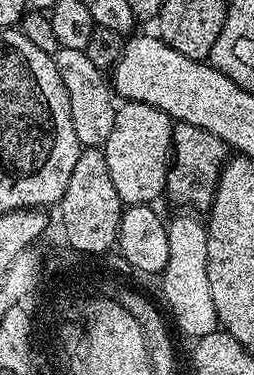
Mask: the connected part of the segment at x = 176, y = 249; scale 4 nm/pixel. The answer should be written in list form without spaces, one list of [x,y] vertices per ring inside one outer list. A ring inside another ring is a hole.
[[[181,213],[185,215],[177,215],[172,220],[171,218],[168,220],[167,226],[169,229],[169,232],[167,233],[167,245],[169,248],[167,249],[167,265],[165,266],[165,270],[161,272],[159,276],[159,282],[161,282],[161,295],[163,298],[165,298],[165,303],[167,306],[170,307],[171,310],[173,310],[173,319],[172,322],[175,324],[177,322],[177,327],[179,330],[182,331],[185,335],[190,335],[190,340],[196,341],[199,339],[202,339],[207,333],[211,333],[212,331],[218,330],[219,324],[217,322],[217,314],[215,313],[215,301],[211,297],[211,281],[207,281],[207,227],[204,222],[201,223],[196,214],[193,213]]]

